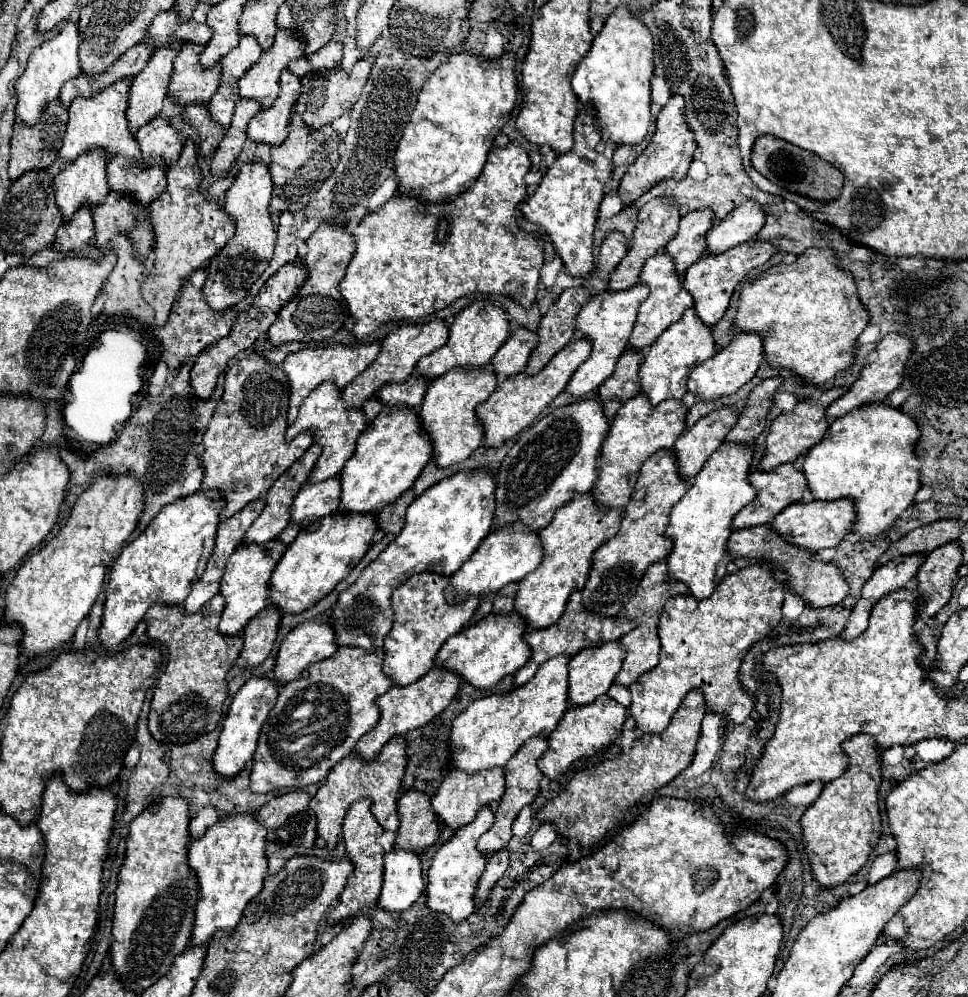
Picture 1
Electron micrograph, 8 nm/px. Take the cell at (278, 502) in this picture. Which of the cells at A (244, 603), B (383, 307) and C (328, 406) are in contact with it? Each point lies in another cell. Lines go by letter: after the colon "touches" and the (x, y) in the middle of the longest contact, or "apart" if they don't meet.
A: touches (259, 543)
B: apart
C: touches (315, 460)

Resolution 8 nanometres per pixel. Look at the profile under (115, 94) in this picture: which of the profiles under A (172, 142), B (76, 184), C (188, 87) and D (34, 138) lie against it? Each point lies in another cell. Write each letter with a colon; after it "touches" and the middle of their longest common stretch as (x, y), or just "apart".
A: touches (138, 146)
B: touches (89, 151)
C: apart
D: touches (64, 131)

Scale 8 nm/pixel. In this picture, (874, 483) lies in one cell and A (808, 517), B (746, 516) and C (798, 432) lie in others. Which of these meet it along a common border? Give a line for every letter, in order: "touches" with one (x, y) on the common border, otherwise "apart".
A: touches (840, 498)
B: touches (807, 484)
C: touches (820, 440)

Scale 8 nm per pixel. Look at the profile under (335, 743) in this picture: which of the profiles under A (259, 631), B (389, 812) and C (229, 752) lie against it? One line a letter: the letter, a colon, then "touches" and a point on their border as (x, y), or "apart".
A: apart
B: touches (333, 767)
C: touches (263, 723)

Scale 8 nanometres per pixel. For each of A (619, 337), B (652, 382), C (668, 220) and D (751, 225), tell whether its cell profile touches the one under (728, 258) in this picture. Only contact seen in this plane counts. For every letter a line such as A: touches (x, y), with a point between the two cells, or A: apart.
A: apart
B: touches (700, 318)
C: apart
D: touches (731, 247)

